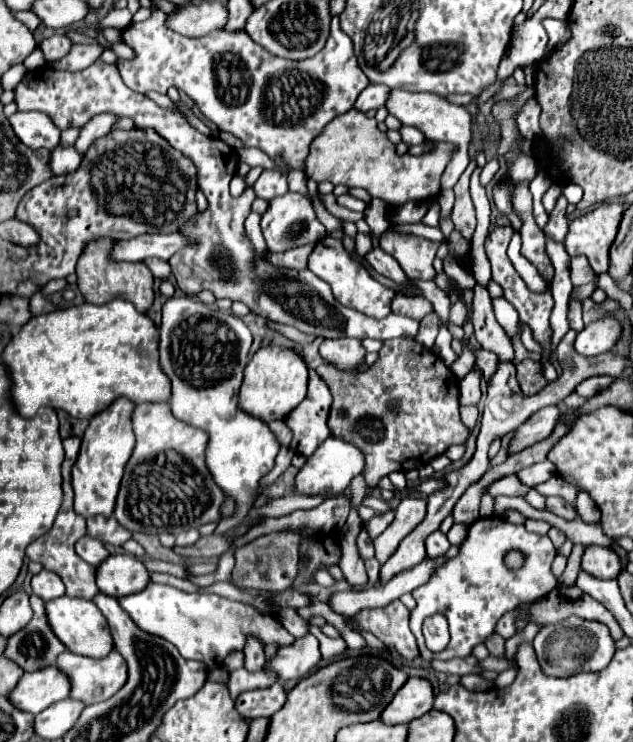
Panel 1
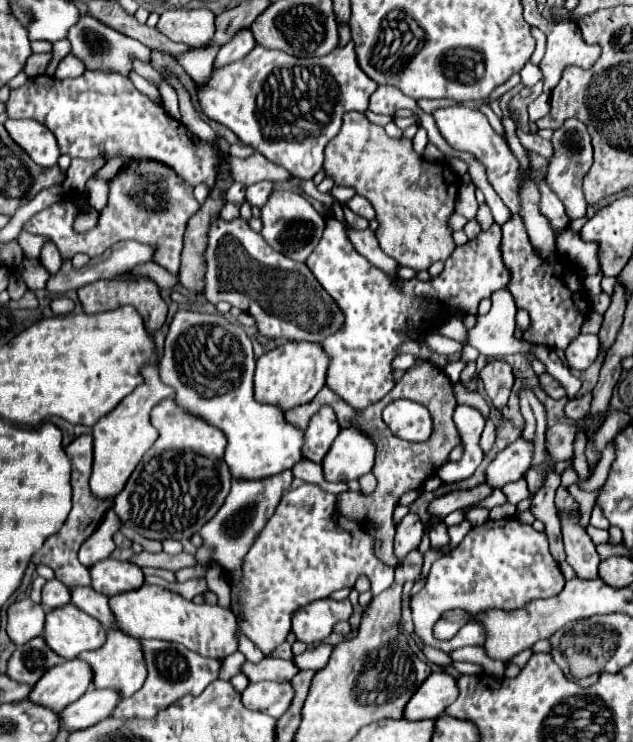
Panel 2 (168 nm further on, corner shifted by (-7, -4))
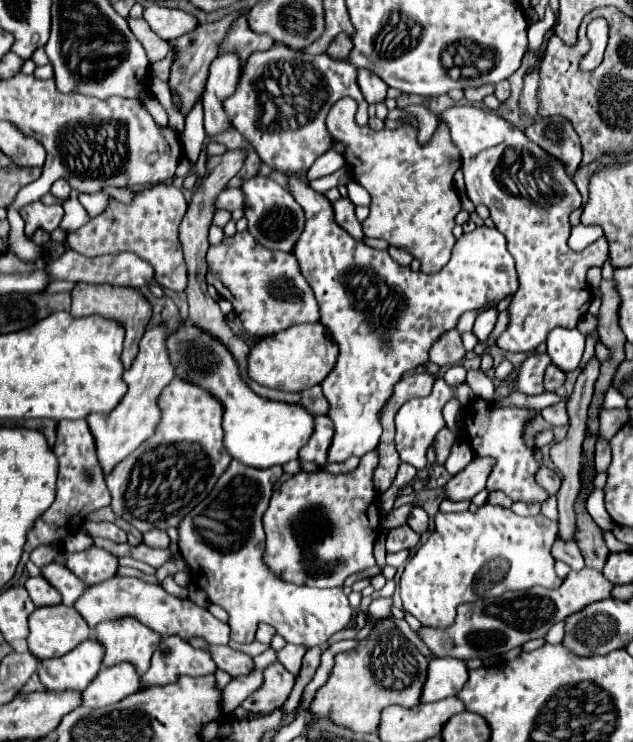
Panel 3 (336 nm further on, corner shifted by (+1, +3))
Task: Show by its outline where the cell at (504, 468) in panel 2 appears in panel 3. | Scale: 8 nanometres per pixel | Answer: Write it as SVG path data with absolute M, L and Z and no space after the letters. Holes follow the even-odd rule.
M477 458L473 460L465 470L461 470L457 476L453 476L445 486L445 498L459 502L459 500L469 500L477 492L485 490L485 478L489 476L489 468L493 468L491 458Z

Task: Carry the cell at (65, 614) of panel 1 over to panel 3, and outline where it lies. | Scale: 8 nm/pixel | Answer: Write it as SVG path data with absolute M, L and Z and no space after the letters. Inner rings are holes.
M65 604L43 606L43 608L35 608L35 612L29 616L27 644L29 644L29 652L35 658L47 660L47 658L59 658L59 656L71 652L75 646L79 646L83 640L87 640L89 634L91 634L89 624L83 620L83 616L73 606L65 606Z

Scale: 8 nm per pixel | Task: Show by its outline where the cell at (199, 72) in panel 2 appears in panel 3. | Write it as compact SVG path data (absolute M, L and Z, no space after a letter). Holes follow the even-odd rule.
M201 102L195 104L195 108L185 118L185 130L181 134L181 144L187 152L187 158L191 164L197 162L203 146L205 146L205 132L203 132L203 106Z

